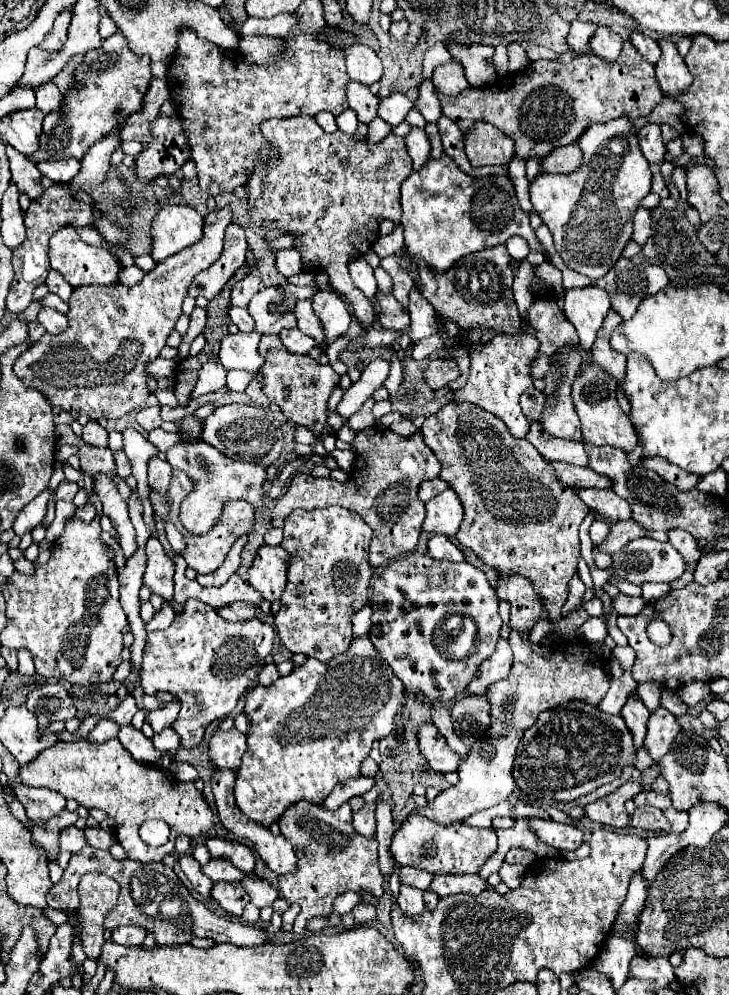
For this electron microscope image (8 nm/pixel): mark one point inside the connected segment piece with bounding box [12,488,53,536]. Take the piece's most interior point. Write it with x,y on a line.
31,515

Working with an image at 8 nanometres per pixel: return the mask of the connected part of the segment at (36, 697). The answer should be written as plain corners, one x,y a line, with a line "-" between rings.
46,684
34,688
26,698
26,708
36,716
40,734
44,734
48,724
76,716
74,698
64,690
62,684

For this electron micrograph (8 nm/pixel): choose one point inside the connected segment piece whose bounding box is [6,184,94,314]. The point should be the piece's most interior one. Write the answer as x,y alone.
55,209

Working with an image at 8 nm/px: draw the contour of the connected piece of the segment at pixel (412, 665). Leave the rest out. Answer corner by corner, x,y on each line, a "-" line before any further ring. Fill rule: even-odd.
404,554
370,580
370,608
372,628
368,636
378,656
388,662
406,692
420,692
432,704
456,702
482,660
494,652
500,638
498,596
486,574
468,562
434,560
428,554
-
450,614
470,616
478,624
478,650
474,654
462,659
441,654
444,650
436,645
436,639

